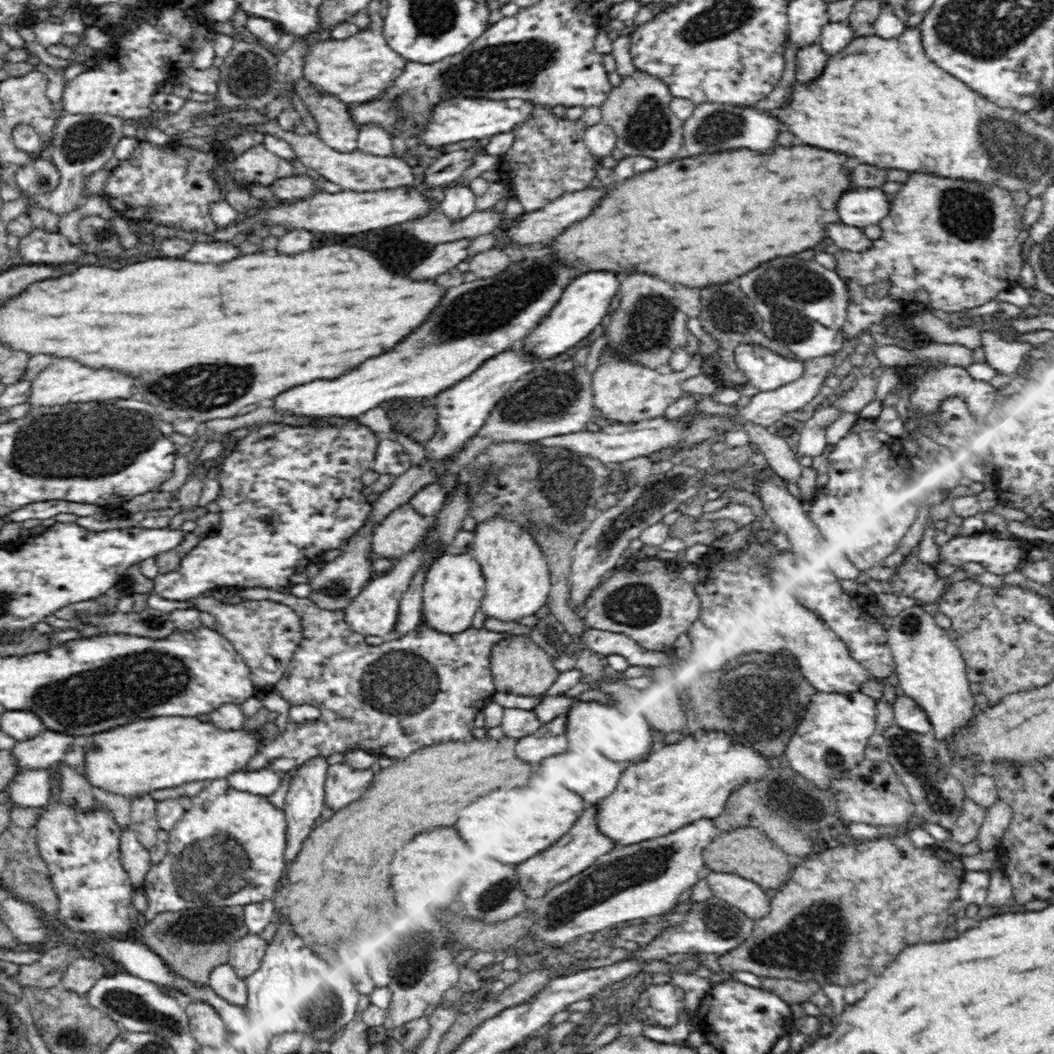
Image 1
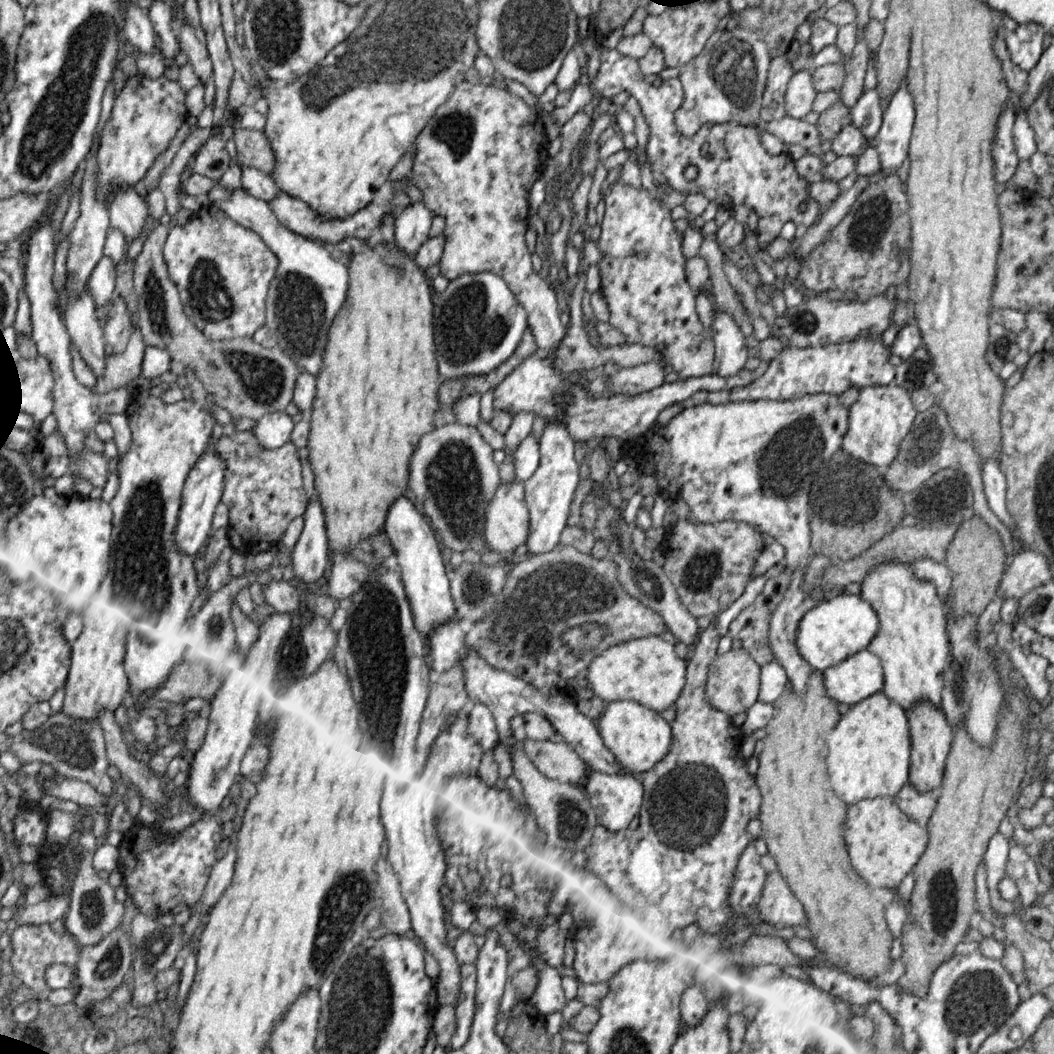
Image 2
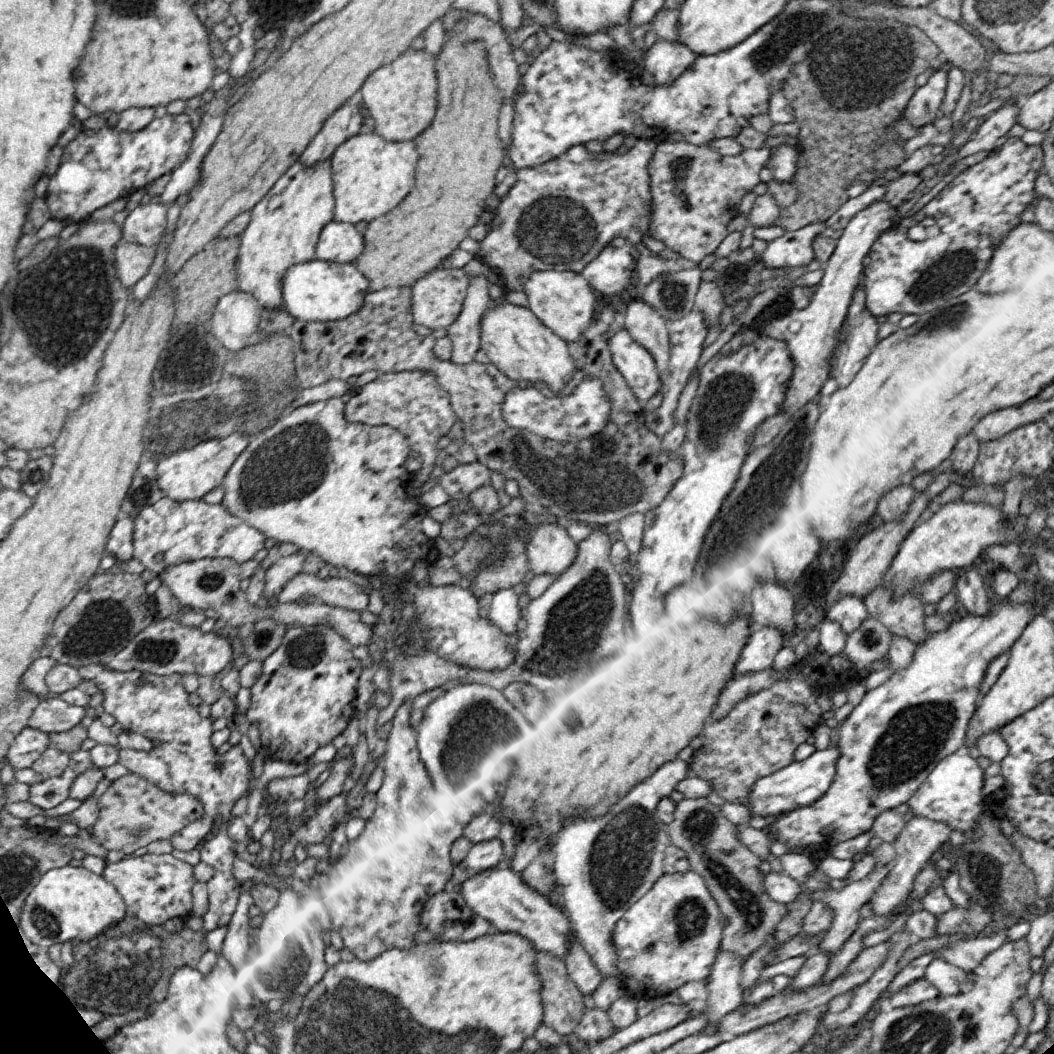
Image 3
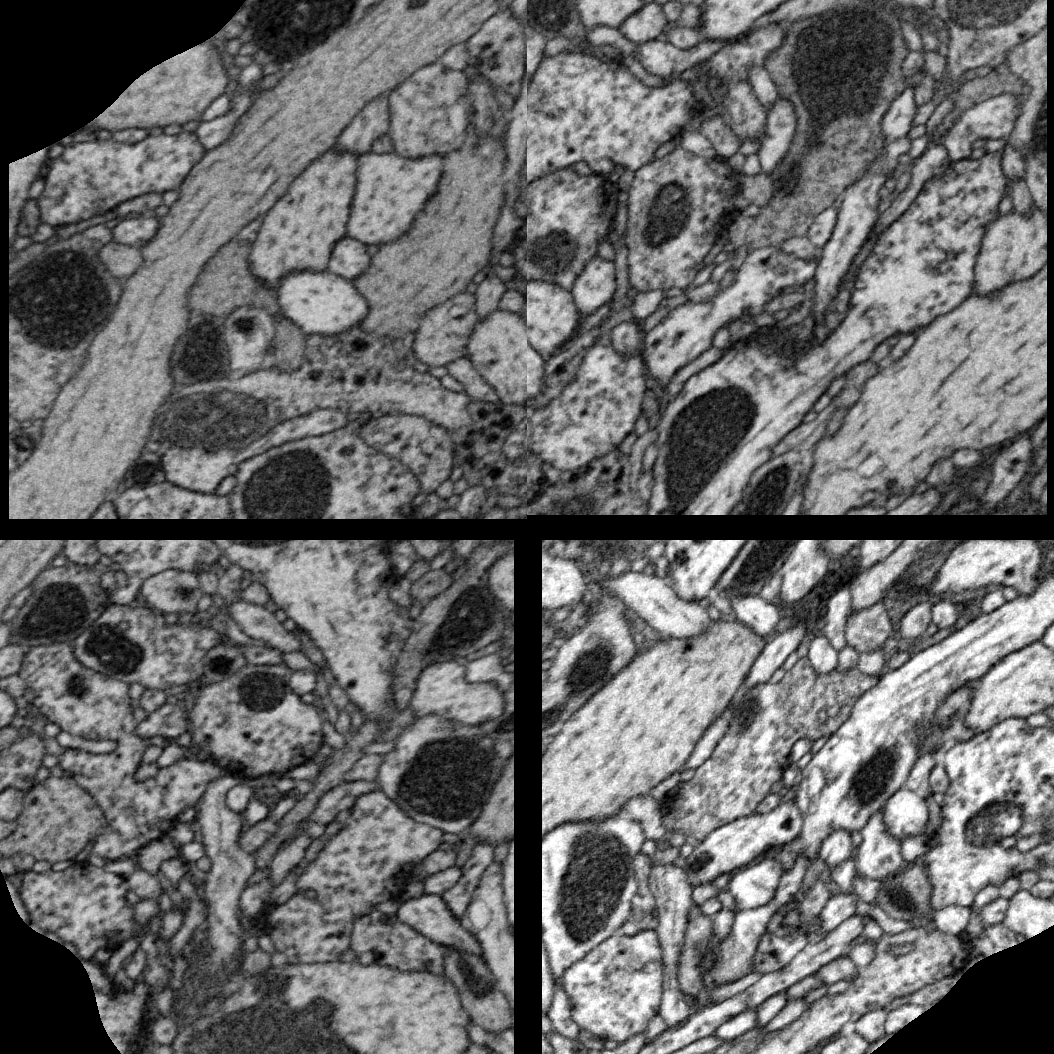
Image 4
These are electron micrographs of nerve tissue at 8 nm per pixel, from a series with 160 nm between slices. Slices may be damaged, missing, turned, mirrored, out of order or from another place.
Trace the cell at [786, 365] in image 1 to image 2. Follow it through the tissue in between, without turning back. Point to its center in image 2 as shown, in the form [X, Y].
[533, 387]

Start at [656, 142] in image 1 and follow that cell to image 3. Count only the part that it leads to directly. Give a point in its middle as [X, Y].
[703, 833]

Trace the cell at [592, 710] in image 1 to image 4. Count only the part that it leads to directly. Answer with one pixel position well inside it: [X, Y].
[315, 301]

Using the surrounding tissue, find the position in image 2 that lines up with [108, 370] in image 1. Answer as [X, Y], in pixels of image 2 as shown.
[296, 971]

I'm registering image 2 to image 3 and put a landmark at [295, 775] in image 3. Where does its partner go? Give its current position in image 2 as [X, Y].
[609, 211]

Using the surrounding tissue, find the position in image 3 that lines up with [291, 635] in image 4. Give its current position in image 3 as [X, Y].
[334, 581]

